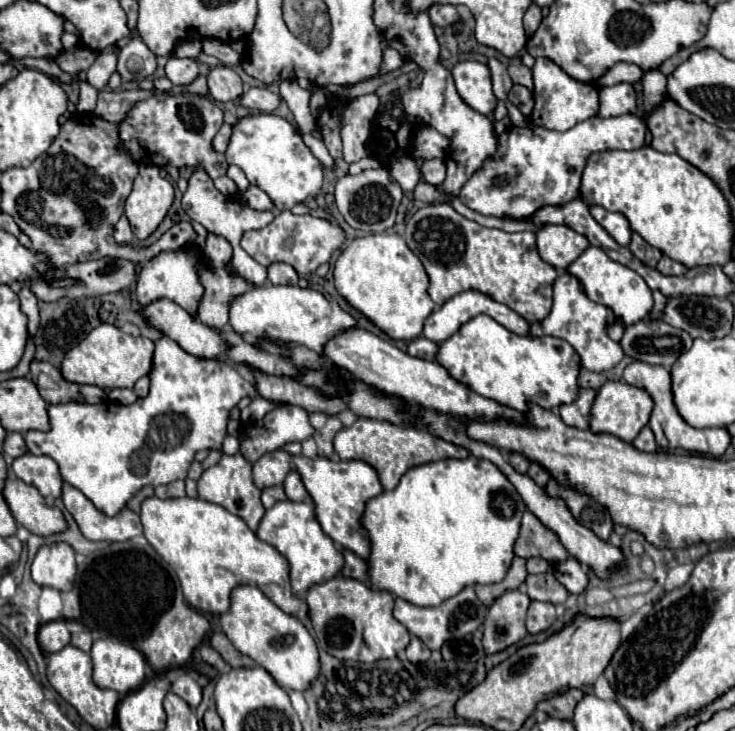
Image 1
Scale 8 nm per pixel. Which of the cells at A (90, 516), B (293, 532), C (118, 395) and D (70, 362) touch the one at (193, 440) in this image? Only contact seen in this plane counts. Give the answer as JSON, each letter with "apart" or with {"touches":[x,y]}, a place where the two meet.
{"A":{"touches":[92,502]},"B":"apart","C":{"touches":[119,402]},"D":{"touches":[152,358]}}

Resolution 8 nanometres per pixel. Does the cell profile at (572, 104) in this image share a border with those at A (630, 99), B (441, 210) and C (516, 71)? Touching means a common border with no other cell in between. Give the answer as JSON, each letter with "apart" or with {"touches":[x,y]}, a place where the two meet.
{"A":{"touches":[598,101]},"B":"apart","C":{"touches":[532,80]}}

